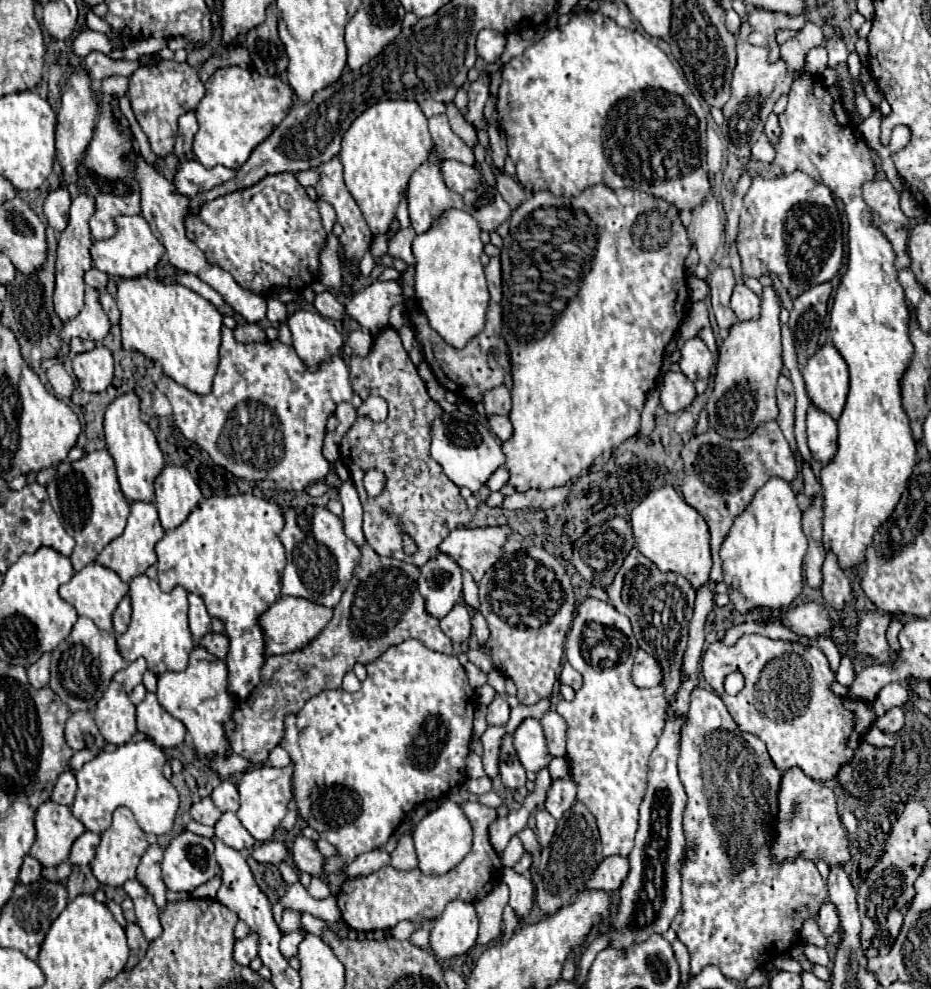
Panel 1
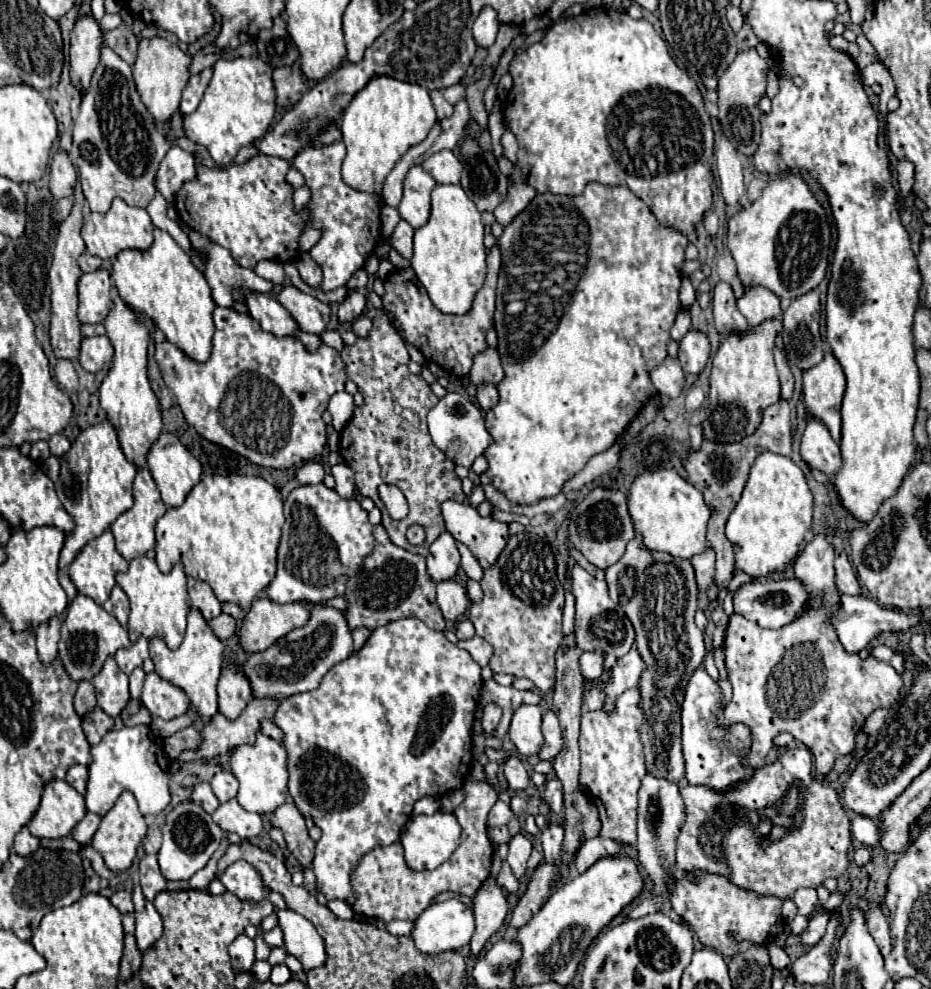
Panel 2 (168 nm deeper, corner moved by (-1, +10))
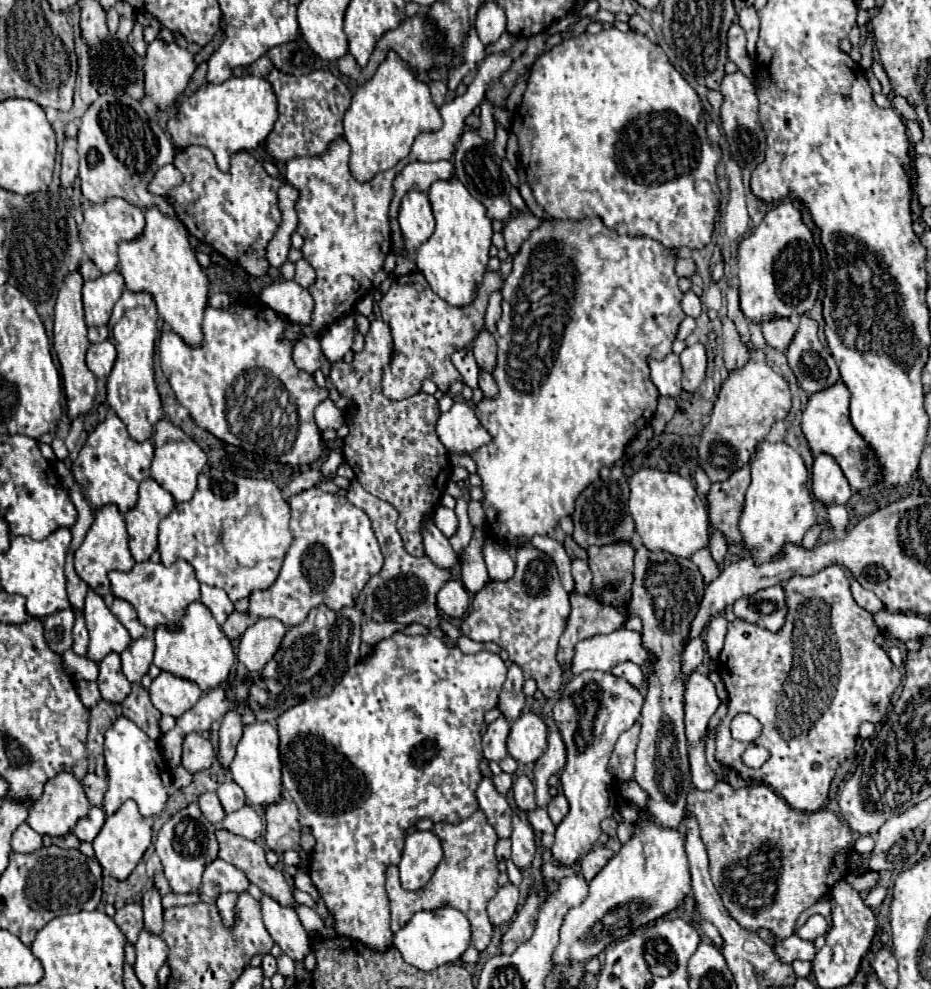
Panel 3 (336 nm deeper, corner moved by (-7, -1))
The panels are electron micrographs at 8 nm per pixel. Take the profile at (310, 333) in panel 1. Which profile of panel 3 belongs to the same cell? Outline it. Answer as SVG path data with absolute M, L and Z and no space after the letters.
M274 280L272 284L264 286L260 292L260 300L274 308L278 314L286 316L290 322L308 324L314 300L306 288L296 284L294 280Z

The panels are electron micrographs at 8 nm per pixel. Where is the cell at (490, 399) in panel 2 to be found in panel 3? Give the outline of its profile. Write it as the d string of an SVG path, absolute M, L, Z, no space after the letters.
M480 370L480 388L482 388L482 392L484 392L486 398L494 398L494 396L498 396L496 382L494 382L492 374L486 372L486 370Z

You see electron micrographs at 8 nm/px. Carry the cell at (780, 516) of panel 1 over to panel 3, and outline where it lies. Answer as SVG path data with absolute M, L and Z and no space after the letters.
M762 440L756 446L756 452L750 460L750 472L752 472L752 482L750 482L748 492L746 492L746 506L744 506L744 514L740 518L740 532L744 536L744 540L742 540L744 548L754 554L758 564L762 564L762 562L768 562L768 560L776 558L784 544L800 544L806 530L816 522L816 512L814 512L812 496L810 496L808 486L806 486L808 472L806 472L804 460L786 442L766 442L766 440Z

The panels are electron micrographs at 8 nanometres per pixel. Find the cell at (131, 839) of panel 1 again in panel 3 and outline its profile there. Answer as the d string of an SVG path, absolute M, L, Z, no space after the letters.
M128 800L112 816L106 816L106 822L104 822L100 834L94 838L92 848L94 848L94 856L98 858L104 872L108 872L116 880L126 880L130 876L130 872L136 868L136 864L142 860L142 854L150 846L150 840L152 840L150 824L138 812L136 802Z

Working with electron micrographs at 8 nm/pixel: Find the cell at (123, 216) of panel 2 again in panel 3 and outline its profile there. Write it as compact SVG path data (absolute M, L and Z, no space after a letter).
M108 198L104 204L92 204L84 210L84 222L80 226L80 242L84 254L98 266L100 272L108 274L118 266L118 242L134 240L144 232L144 214L140 208L128 204L122 198Z

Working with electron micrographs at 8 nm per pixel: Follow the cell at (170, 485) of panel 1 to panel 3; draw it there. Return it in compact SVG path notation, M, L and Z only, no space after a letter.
M158 420L154 426L154 460L150 466L150 476L164 488L168 490L176 502L190 500L196 490L196 478L202 472L206 464L206 454L204 450L178 426L174 426L168 420Z

